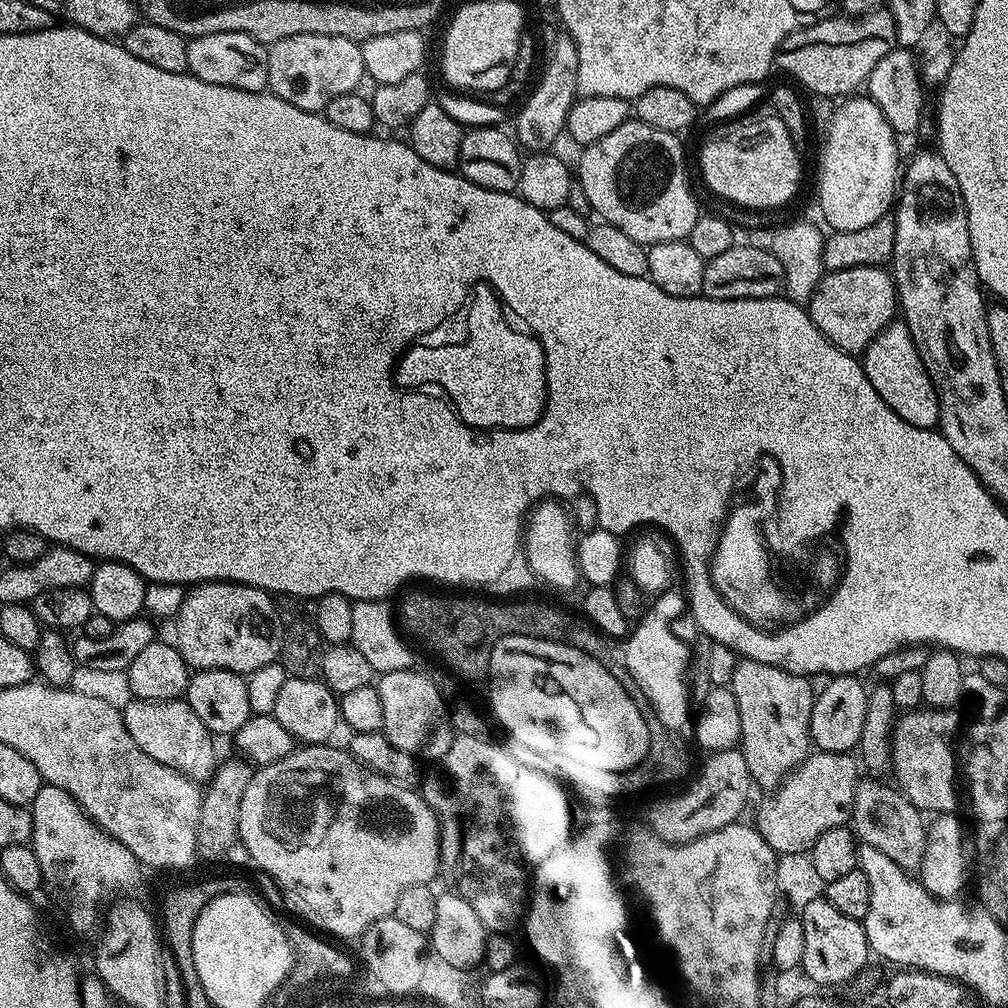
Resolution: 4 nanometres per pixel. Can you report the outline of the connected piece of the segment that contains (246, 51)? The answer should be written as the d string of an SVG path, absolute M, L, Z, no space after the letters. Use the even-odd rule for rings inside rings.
M219 32L191 37L188 40L186 58L188 72L202 82L247 92L263 92L268 88L268 48L246 34Z

